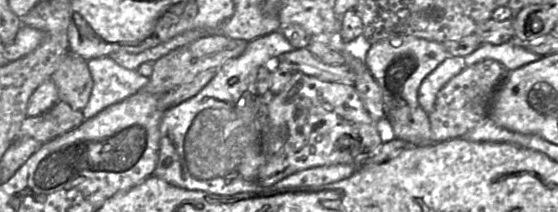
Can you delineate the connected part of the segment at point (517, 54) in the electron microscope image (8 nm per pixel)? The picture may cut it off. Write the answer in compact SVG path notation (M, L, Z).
M508 41L500 45L482 44L473 53L465 56L464 61L467 66L470 66L492 59L499 62L506 72L510 72L540 58L542 56L530 52L515 41Z

